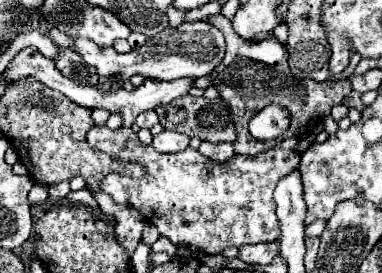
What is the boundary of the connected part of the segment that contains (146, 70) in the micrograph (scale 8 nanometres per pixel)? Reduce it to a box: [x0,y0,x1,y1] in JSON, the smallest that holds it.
[46,20,226,80]

